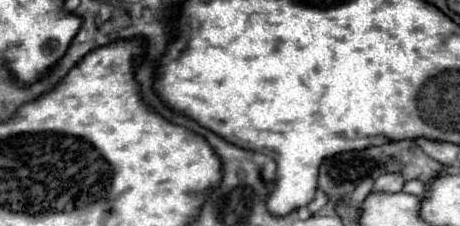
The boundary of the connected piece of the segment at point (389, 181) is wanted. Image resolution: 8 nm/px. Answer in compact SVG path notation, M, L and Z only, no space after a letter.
M384 174L374 182L372 190L386 190L386 194L394 194L400 192L402 186L404 186L402 174Z

